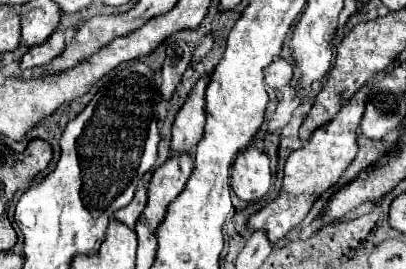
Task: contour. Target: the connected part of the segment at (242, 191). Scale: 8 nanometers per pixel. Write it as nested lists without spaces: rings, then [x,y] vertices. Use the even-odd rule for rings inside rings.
[[[256,146],[244,148],[234,160],[230,184],[240,200],[246,202],[260,200],[270,190],[272,184],[272,170],[268,156]]]

